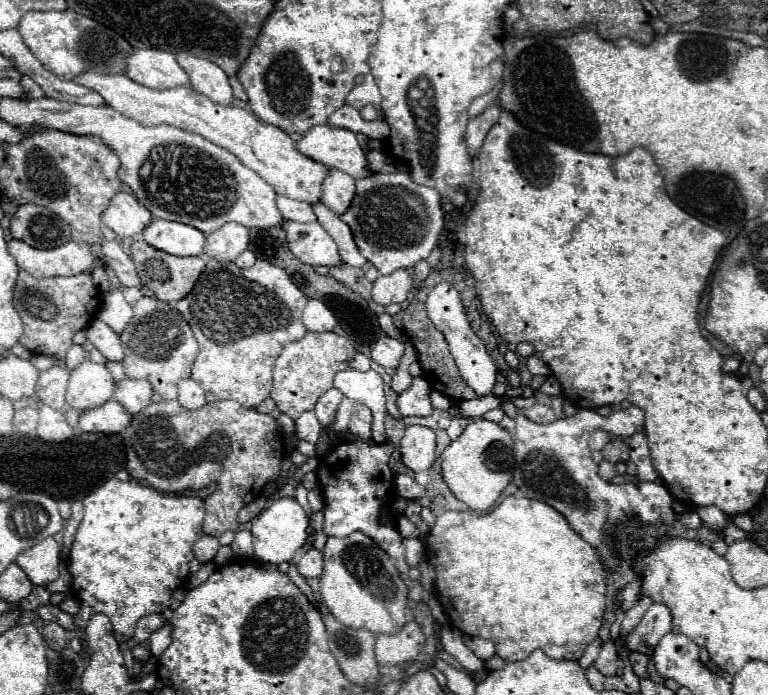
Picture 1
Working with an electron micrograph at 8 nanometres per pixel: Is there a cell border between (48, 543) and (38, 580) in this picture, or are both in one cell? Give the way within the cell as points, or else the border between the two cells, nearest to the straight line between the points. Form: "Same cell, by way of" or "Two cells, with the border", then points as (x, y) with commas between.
Same cell, by way of (37, 571)

